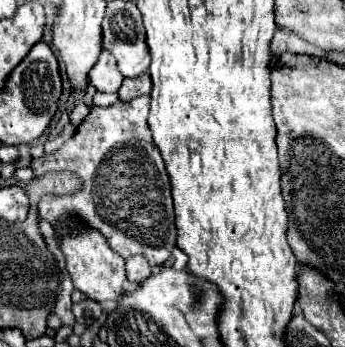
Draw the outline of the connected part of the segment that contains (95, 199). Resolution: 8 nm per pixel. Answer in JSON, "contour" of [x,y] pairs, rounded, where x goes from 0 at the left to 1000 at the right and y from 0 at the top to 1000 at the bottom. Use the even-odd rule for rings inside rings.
{"contour":[[[429,274],[383,291],[336,291],[313,308],[272,303],[209,401],[145,447],[93,458],[87,487],[99,493],[99,510],[203,493],[238,522],[238,539],[220,556],[116,568],[110,614],[116,625],[139,631],[151,654],[180,620],[226,614],[226,625],[238,625],[261,654],[284,660],[307,683],[325,723],[359,746],[412,735],[446,764],[470,764],[510,712],[510,648],[493,516],[423,354],[429,303]]]}

